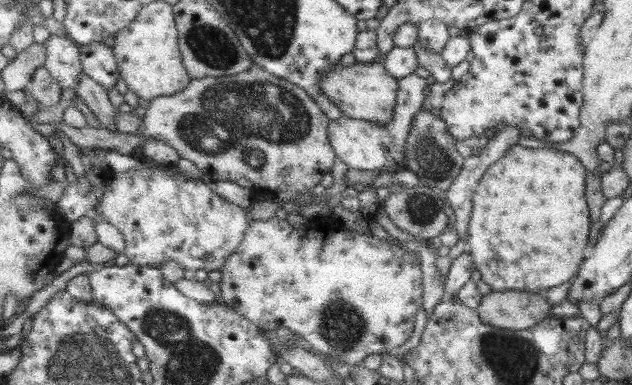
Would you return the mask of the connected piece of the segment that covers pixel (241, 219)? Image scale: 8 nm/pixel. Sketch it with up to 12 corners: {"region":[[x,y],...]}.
{"region":[[113,172],[96,211],[132,264],[221,271],[249,210],[202,179]]}

